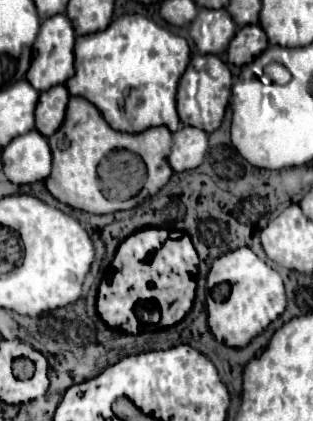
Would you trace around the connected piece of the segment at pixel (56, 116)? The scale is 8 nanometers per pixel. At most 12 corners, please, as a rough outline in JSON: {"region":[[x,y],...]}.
{"region":[[65,86],[41,92],[37,130],[51,136],[65,118]]}

